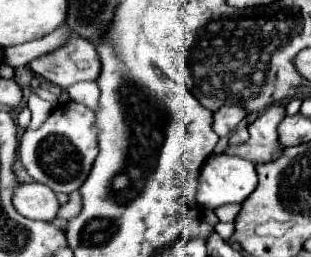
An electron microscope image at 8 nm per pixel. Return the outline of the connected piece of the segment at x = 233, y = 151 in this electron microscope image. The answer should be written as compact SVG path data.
M284 103L272 105L264 109L252 123L250 123L250 139L240 145L228 145L224 149L226 155L238 155L252 163L270 163L282 155L282 145L278 141L278 125L286 117Z

